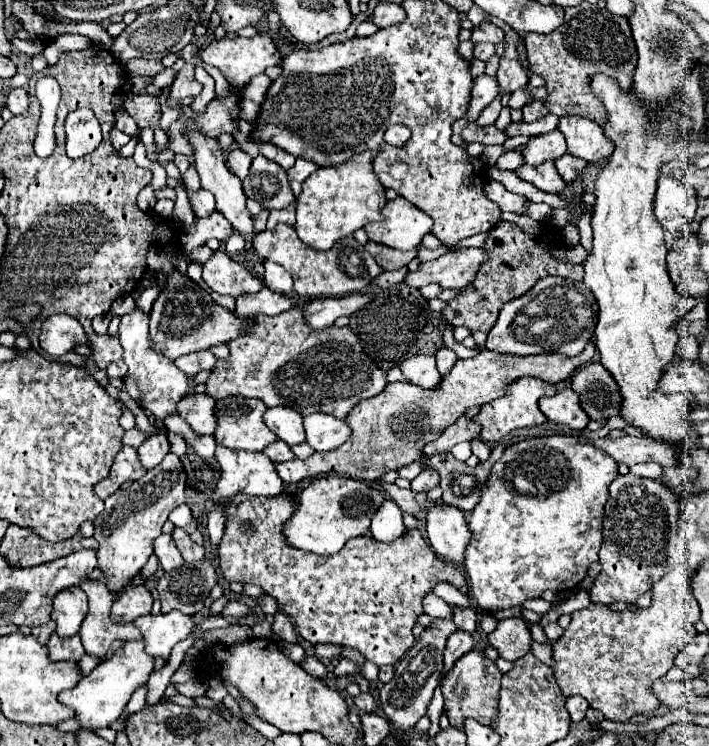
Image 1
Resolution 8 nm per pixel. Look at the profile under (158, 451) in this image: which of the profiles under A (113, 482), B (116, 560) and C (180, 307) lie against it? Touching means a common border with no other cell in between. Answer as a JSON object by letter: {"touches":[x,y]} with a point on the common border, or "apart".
{"A":{"touches":[140,460]},"B":{"touches":[160,462]},"C":"apart"}

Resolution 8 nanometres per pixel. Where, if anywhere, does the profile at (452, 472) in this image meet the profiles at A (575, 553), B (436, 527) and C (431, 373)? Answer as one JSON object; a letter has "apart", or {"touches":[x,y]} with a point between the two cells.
{"A":{"touches":[481,491]},"B":{"touches":[454,506]},"C":"apart"}

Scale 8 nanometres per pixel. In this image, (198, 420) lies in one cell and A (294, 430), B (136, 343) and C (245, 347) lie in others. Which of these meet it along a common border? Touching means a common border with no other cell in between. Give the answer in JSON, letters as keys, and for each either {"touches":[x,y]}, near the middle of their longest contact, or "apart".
{"A":"apart","B":{"touches":[180,400]},"C":{"touches":[209,396]}}

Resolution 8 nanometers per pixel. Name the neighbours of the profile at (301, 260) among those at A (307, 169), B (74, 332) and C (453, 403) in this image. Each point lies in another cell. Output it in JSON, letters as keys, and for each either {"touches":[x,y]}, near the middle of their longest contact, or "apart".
{"A":"apart","B":"apart","C":"apart"}

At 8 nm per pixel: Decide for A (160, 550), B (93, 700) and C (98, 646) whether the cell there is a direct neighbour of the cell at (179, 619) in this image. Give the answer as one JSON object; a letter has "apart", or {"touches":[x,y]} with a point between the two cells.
{"A":"apart","B":{"touches":[145,649]},"C":{"touches":[138,628]}}

